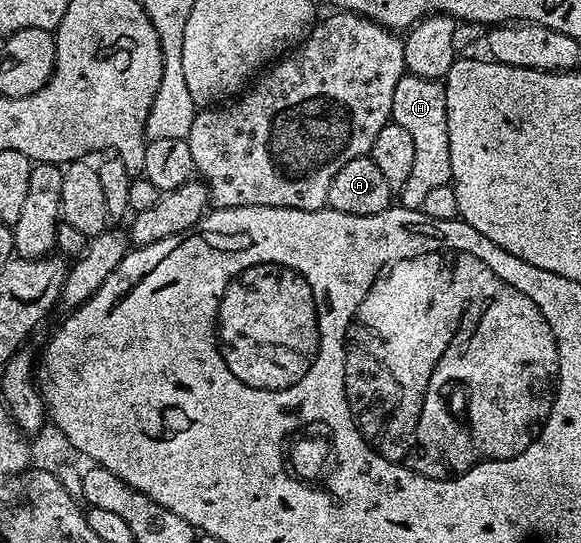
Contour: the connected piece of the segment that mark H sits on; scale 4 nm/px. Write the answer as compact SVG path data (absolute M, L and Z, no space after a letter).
M403 75L396 83L396 92L392 95L393 124L404 127L412 135L415 147L412 172L402 184L400 190L401 208L421 210L424 199L436 187L444 187L452 181L452 154L448 151L448 99L446 87L441 80L433 81L423 77Z

